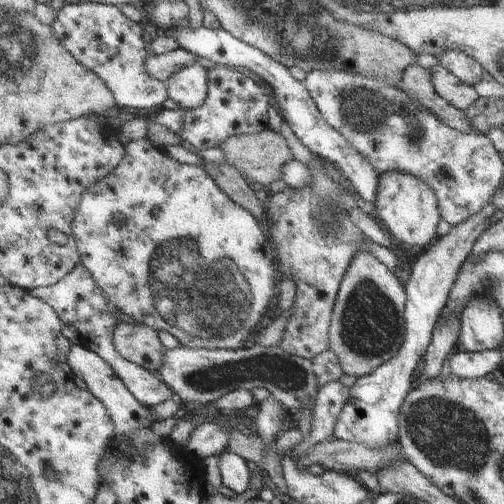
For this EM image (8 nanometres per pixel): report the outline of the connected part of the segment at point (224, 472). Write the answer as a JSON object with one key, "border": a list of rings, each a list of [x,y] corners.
{"border":[[[228,450],[221,454],[219,468],[221,468],[221,478],[227,488],[235,494],[243,494],[248,490],[252,474],[245,458]]]}

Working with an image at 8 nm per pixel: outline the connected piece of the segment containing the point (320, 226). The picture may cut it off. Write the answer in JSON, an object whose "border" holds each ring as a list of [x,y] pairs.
{"border":[[[319,154],[312,155],[318,161],[317,167],[307,166],[313,182],[299,190],[287,185],[283,191],[269,194],[266,202],[267,230],[273,236],[273,244],[277,244],[279,280],[291,278],[296,286],[292,314],[280,347],[309,360],[331,348],[331,320],[341,283],[351,260],[368,250],[363,242],[367,234],[350,219],[350,210],[357,208],[353,194],[360,196],[355,186],[335,164]]]}

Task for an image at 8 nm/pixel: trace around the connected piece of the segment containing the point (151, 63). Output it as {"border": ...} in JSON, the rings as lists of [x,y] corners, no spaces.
{"border":[[[179,47],[169,54],[157,55],[153,52],[150,52],[149,58],[147,58],[147,72],[153,74],[153,78],[161,80],[164,83],[177,72],[181,72],[185,66],[193,66],[195,62],[205,61],[201,60],[197,55],[185,50],[184,48]]]}

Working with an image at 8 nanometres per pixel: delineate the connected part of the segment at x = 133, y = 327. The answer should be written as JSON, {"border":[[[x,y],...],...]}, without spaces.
{"border":[[[143,323],[119,324],[113,342],[115,348],[121,352],[121,356],[159,374],[167,348],[159,341],[157,330]]]}

